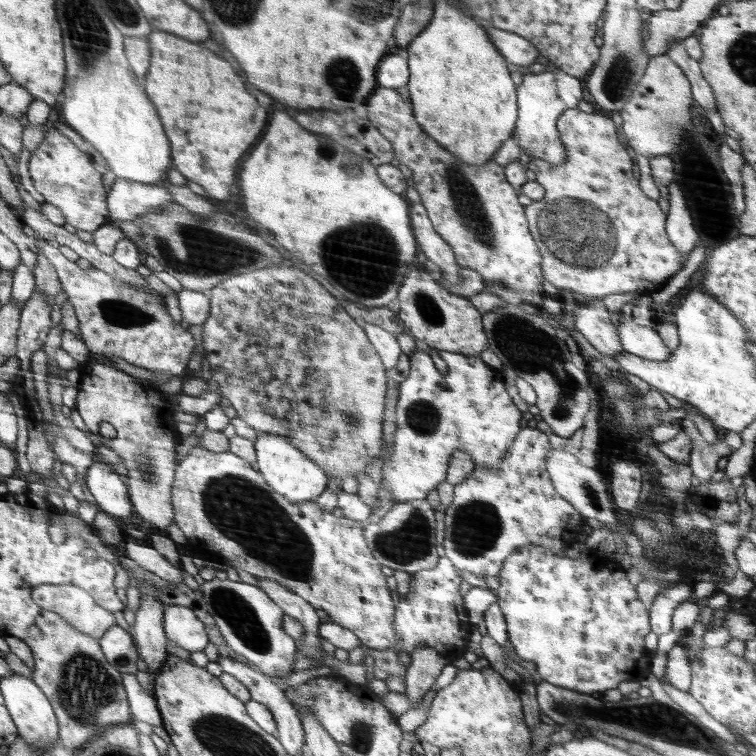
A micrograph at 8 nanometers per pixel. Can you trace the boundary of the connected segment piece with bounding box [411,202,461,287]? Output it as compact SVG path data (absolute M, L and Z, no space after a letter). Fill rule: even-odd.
M420 202L412 204L411 223L415 229L416 240L419 241L423 259L439 266L442 279L447 280L452 287L460 282L460 264L451 245L439 235L435 225L427 215L426 206Z

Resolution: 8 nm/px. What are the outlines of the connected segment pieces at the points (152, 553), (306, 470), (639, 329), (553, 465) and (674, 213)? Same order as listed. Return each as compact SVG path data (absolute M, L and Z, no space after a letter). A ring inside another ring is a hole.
M128 538L125 542L122 552L130 558L138 561L144 568L159 574L168 580L181 583L184 582L184 569L180 566L174 566L166 556L160 554L151 542L140 544L134 538Z
M260 433L255 442L256 462L254 466L262 473L264 480L271 485L272 490L287 497L292 504L314 500L326 490L328 476L307 453L278 433Z
M622 318L616 321L618 336L625 352L646 360L662 362L671 355L671 349L657 334L656 326L638 326L635 322L624 322Z
M554 448L550 452L547 459L548 471L553 481L555 491L560 493L566 500L579 509L583 513L584 518L596 518L602 523L615 525L615 511L610 492L606 491L603 478L601 477L601 468L590 468L582 465L578 456L573 455L567 448Z
M676 182L668 186L669 212L667 218L667 231L672 244L675 245L680 257L684 258L686 264L690 251L700 242L699 233L694 228L693 220L688 210L685 196Z

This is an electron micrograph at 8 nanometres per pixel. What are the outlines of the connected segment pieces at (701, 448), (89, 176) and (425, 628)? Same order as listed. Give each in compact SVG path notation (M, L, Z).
M688 416L684 417L680 423L681 429L691 440L689 467L692 474L702 483L718 477L718 460L723 456L728 457L734 450L731 450L731 446L721 440L716 443L707 443Z
M50 127L44 143L30 160L29 170L36 189L45 197L46 202L59 208L66 216L66 221L76 229L95 233L111 221L109 193L102 182L105 174L102 174L102 170L98 172L90 154L82 152L68 136L60 134L56 128Z
M444 556L439 557L434 568L420 570L412 574L410 592L401 597L398 596L394 628L398 643L390 649L370 649L374 657L374 678L382 681L392 676L407 675L407 668L398 658L400 652L411 654L419 648L434 648L450 663L462 657L468 646L470 638L470 622L466 608L462 610L462 594L460 594L462 578L458 576L458 570L452 561Z

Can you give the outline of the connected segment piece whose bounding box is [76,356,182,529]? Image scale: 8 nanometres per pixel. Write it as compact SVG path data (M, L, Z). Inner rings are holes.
M105 356L103 363L91 365L92 371L81 379L76 409L90 432L97 434L105 446L112 448L123 459L124 466L129 470L126 477L135 510L152 526L170 528L177 523L173 490L181 463L178 461L178 446L182 437L174 420L177 408L151 382L112 367L108 360L110 357ZM134 384L140 386L136 390L142 390L142 394L134 394ZM102 422L110 422L117 429L117 435L113 438L100 435Z

